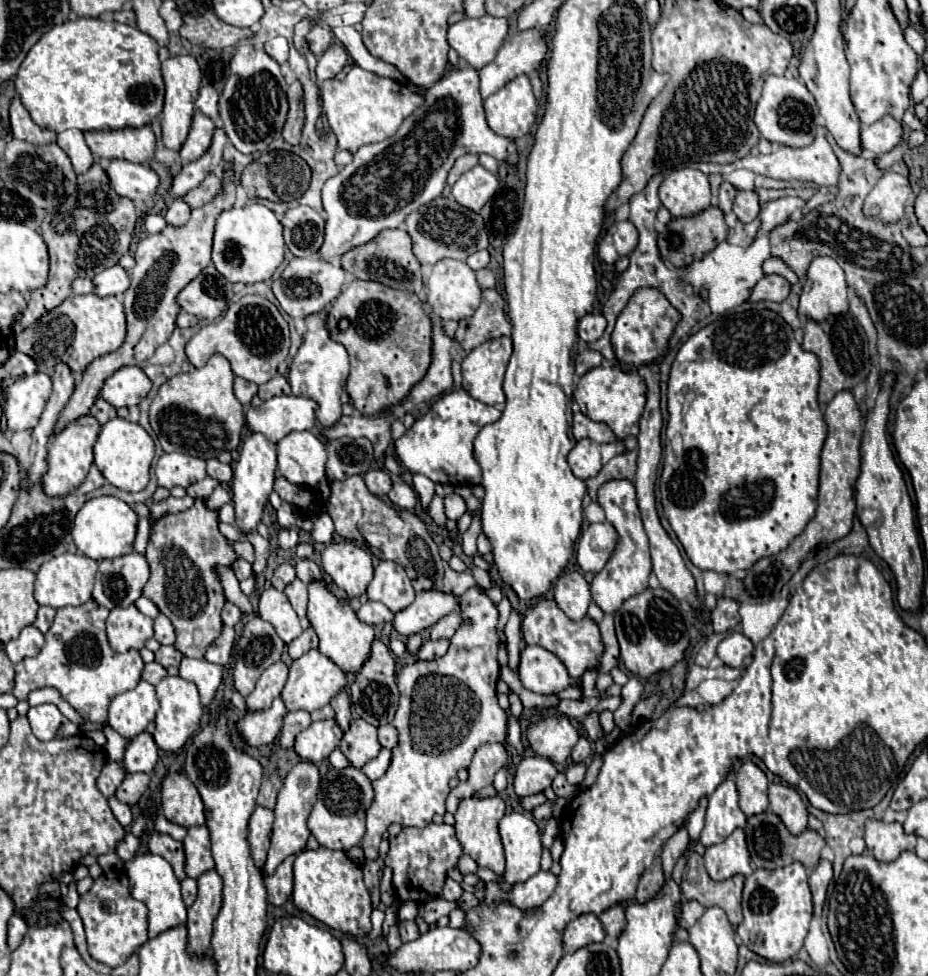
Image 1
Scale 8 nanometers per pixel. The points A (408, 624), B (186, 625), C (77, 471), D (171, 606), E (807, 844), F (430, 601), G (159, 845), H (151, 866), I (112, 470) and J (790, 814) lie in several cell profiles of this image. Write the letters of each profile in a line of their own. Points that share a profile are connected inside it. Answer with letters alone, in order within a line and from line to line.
A F
B D
C
E
G
H
I
J

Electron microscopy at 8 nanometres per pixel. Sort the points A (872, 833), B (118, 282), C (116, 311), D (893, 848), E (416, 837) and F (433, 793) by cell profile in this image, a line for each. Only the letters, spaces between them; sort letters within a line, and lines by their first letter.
A D
B
C
E
F

